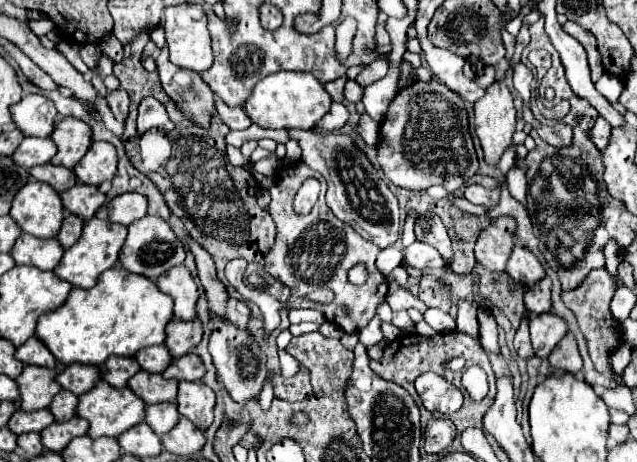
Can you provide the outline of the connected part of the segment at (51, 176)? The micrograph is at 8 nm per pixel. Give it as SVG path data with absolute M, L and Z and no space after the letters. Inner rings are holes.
M41 164L41 166L33 166L29 170L29 174L39 180L39 182L47 182L51 184L57 192L69 190L77 184L77 176L73 170L65 168L65 166L55 166L55 164Z

